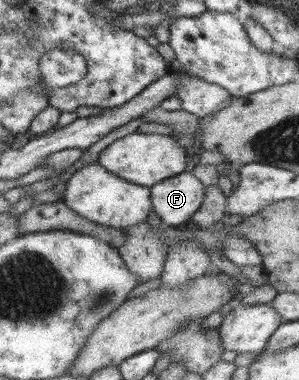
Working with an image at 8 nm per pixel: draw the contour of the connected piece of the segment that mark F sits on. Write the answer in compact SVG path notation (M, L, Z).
M192 172L178 174L149 188L152 207L166 227L187 225L202 205L204 188Z

